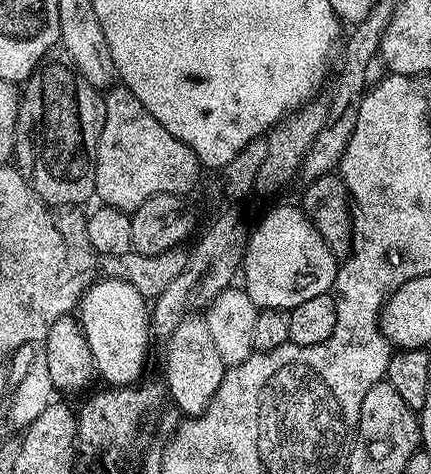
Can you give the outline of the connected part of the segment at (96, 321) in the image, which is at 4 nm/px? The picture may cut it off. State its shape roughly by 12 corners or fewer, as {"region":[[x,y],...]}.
{"region":[[107,276],[80,302],[97,376],[142,377],[150,353],[147,298]]}

